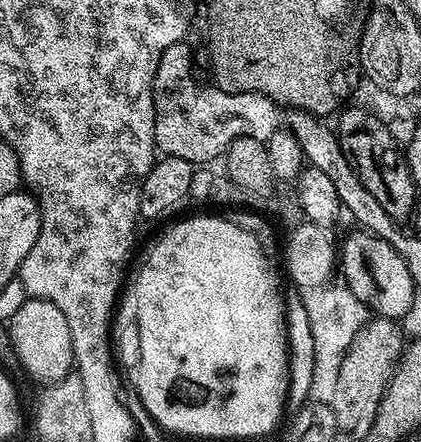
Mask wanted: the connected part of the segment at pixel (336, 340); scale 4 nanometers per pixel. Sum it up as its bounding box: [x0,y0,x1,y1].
[302,284,371,404]

